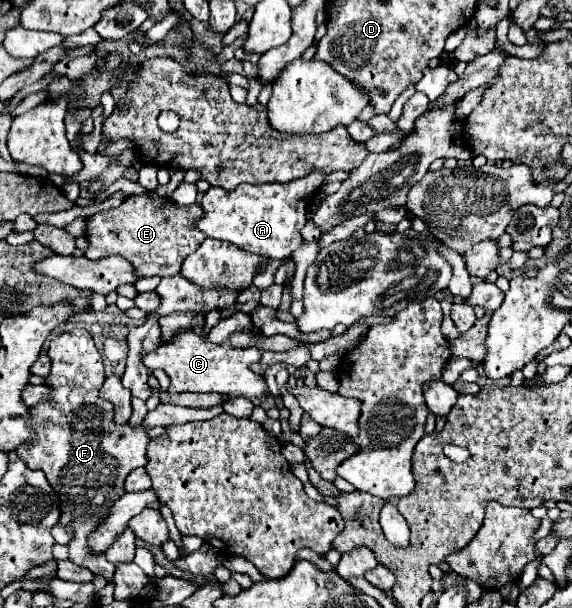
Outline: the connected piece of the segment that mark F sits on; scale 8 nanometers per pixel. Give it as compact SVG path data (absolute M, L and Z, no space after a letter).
M76 329L72 333L62 333L52 337L50 349L50 373L46 377L46 385L52 389L50 399L38 403L30 409L30 425L34 425L34 439L18 445L18 457L28 465L28 469L44 471L48 483L54 487L60 497L62 507L62 525L74 527L74 537L70 541L70 561L86 567L94 575L102 575L106 581L114 575L114 565L130 563L134 559L134 543L136 537L126 529L116 543L104 555L90 555L86 549L86 537L94 531L106 517L110 505L124 495L124 479L126 475L146 465L146 445L148 435L146 427L168 427L182 425L188 421L202 421L220 415L222 405L210 409L190 409L180 405L158 405L158 409L150 411L144 419L144 427L132 429L126 425L116 425L112 421L114 407L112 403L98 397L98 389L102 387L106 375L102 357L94 345L92 335L86 329Z

